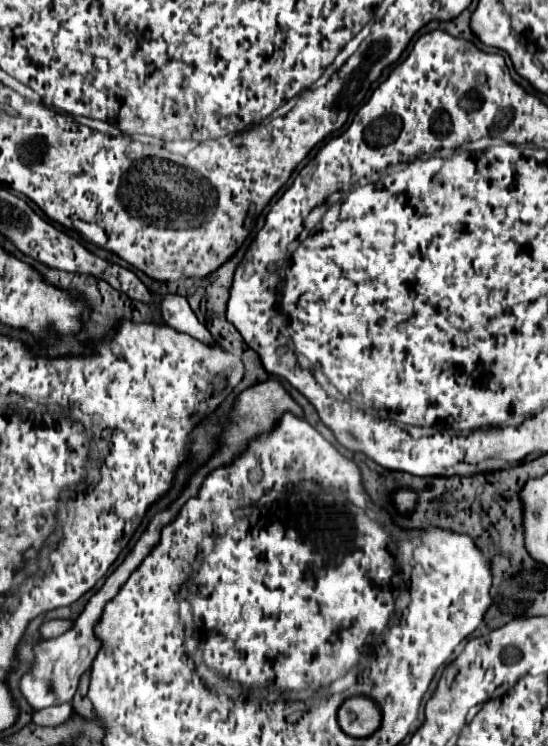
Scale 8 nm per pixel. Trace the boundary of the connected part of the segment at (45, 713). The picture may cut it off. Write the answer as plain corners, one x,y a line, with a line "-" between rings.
60,704
60,706
52,706
52,708
44,708
34,712
32,722
36,726
60,726
64,724
72,714
72,704

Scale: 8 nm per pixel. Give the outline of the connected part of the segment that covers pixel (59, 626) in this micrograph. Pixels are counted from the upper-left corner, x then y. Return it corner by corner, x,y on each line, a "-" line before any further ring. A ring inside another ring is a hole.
50,620
40,626
42,638
56,638
72,628
72,620

